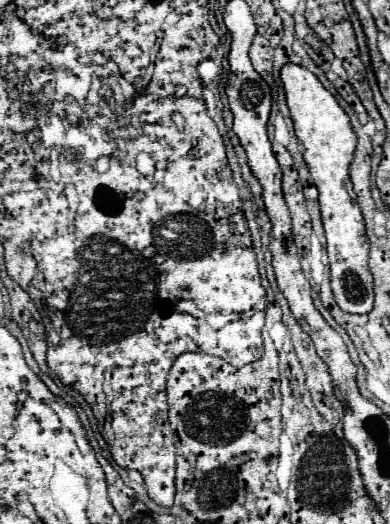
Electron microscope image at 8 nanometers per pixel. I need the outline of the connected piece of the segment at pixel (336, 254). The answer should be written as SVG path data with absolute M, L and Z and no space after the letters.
M285 64L281 68L285 84L287 106L295 124L297 138L305 144L305 164L319 190L319 204L323 226L327 234L327 252L331 264L331 288L335 302L343 312L367 314L373 310L373 276L369 272L369 240L365 236L365 222L357 204L357 194L349 178L357 136L353 132L347 112L339 106L337 98L321 84L321 80L303 66Z

